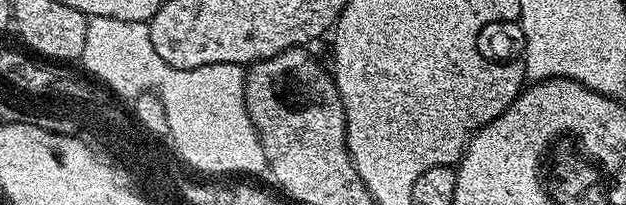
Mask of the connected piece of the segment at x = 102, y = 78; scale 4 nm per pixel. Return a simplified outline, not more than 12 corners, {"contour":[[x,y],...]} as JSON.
{"contour":[[89,17],[79,61],[164,97],[183,165],[264,174],[245,67],[173,70],[148,23]]}

